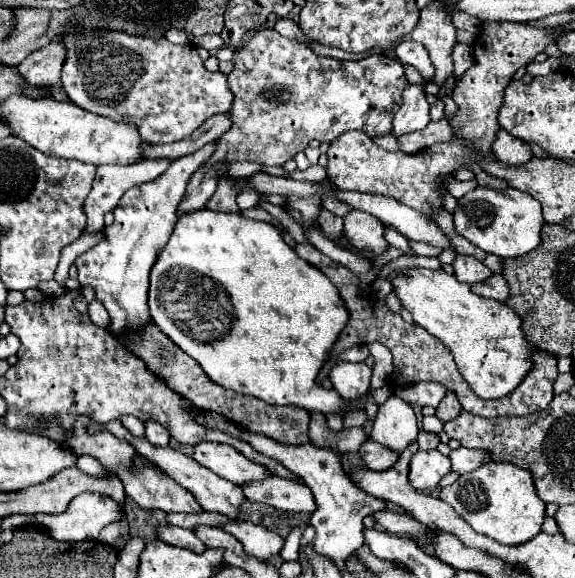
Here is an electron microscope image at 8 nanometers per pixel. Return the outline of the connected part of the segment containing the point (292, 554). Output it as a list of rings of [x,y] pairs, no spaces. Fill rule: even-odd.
[[[307,521],[307,523],[303,523],[299,527],[295,527],[295,529],[293,529],[288,535],[284,547],[280,553],[281,558],[285,560],[284,562],[297,561],[299,541],[305,529],[309,526],[309,521]]]

